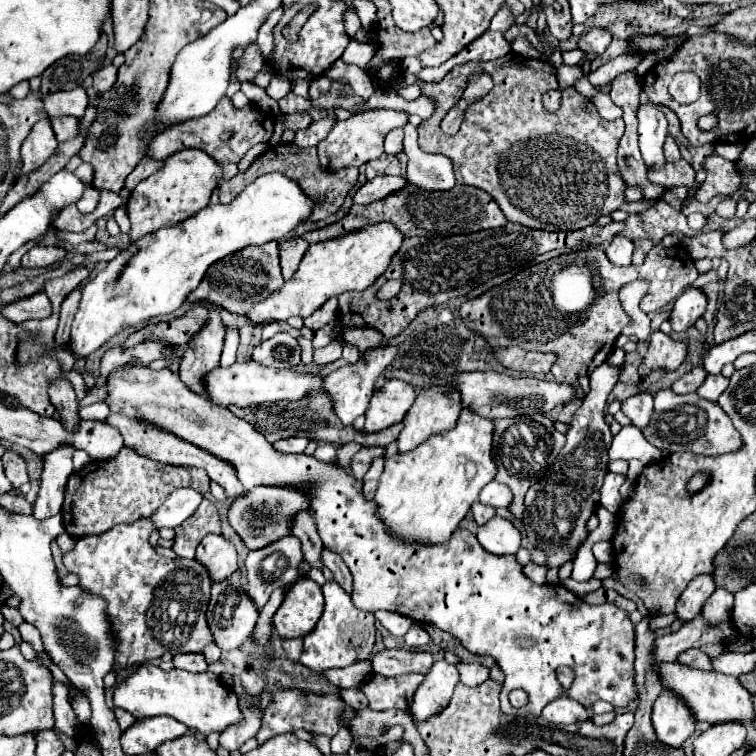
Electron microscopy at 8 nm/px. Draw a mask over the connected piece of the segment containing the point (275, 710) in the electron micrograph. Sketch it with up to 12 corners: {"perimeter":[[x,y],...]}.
{"perimeter":[[338,690],[272,694],[258,742],[296,728],[332,738],[354,710]]}

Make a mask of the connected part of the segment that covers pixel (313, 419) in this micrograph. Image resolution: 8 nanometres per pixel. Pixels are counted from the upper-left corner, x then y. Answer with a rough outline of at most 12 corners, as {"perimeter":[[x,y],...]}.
{"perimeter":[[328,398],[232,408],[268,442],[288,436],[388,446],[402,422],[380,432],[344,426]]}

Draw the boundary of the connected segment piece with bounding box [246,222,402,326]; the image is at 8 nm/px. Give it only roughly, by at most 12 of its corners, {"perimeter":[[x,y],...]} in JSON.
{"perimeter":[[390,222],[310,244],[296,274],[246,312],[306,318],[364,290],[400,248]]}

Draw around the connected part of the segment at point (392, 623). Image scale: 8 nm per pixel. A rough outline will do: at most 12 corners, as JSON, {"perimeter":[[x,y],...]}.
{"perimeter":[[386,610],[374,612],[376,620],[394,636],[404,636],[412,626],[408,616]]}

